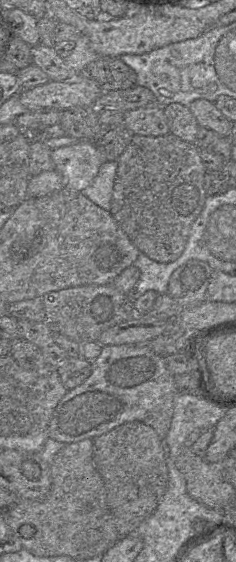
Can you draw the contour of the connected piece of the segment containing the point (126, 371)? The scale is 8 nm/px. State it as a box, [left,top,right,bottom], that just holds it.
[48,345,178,444]

